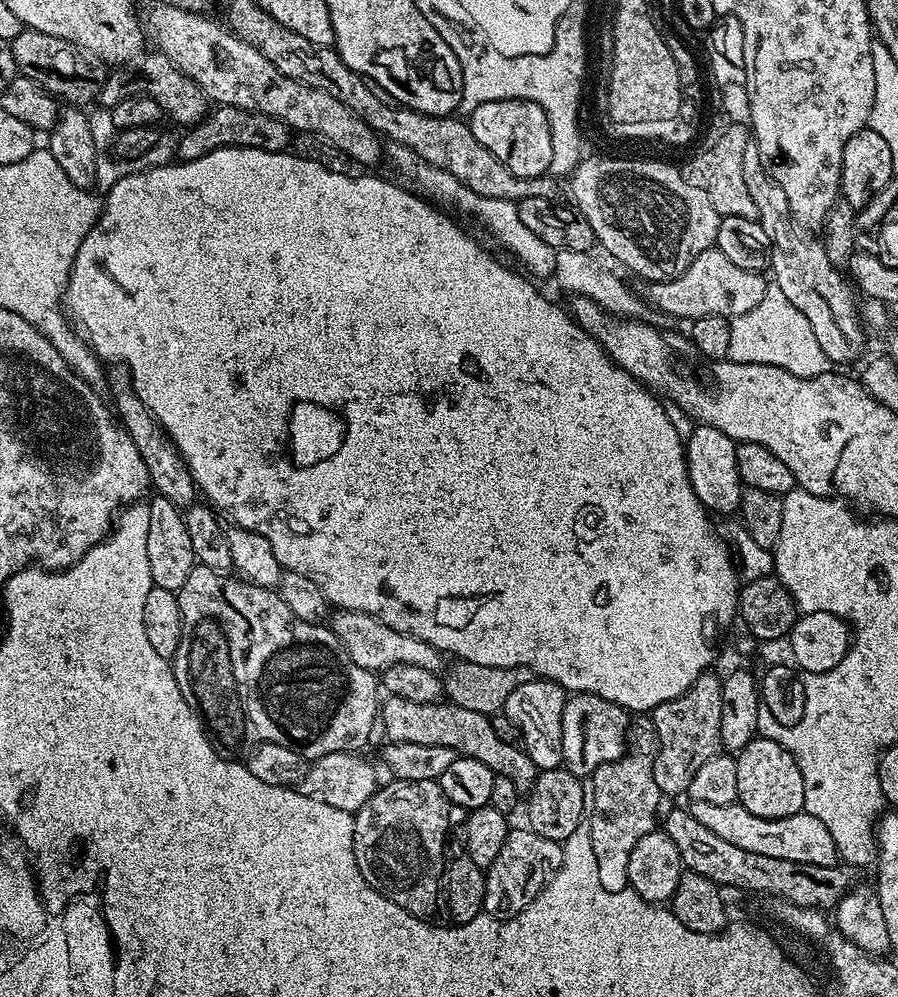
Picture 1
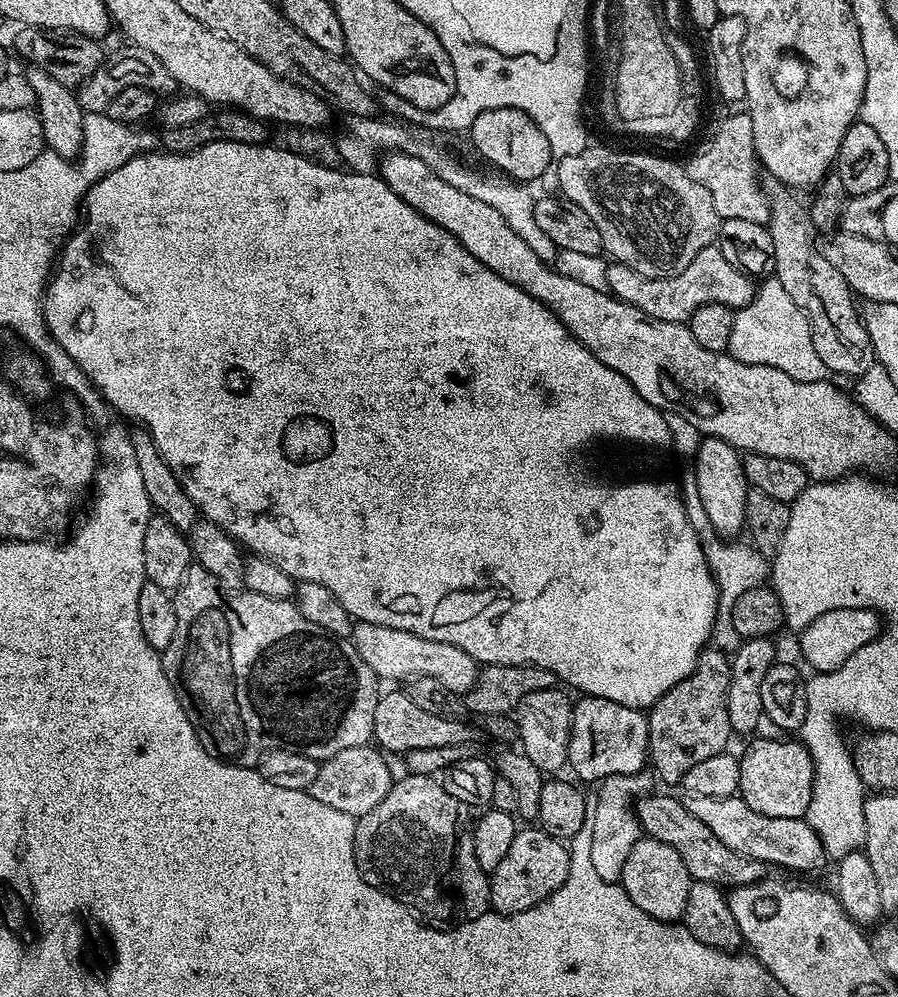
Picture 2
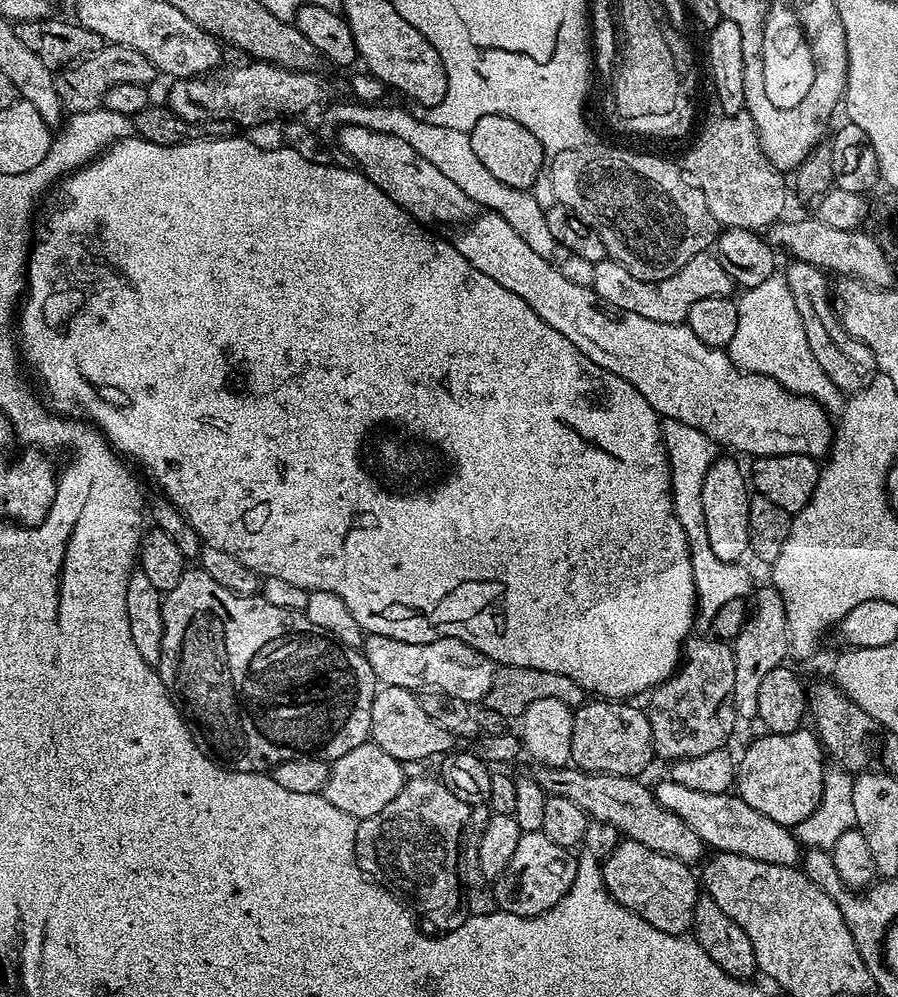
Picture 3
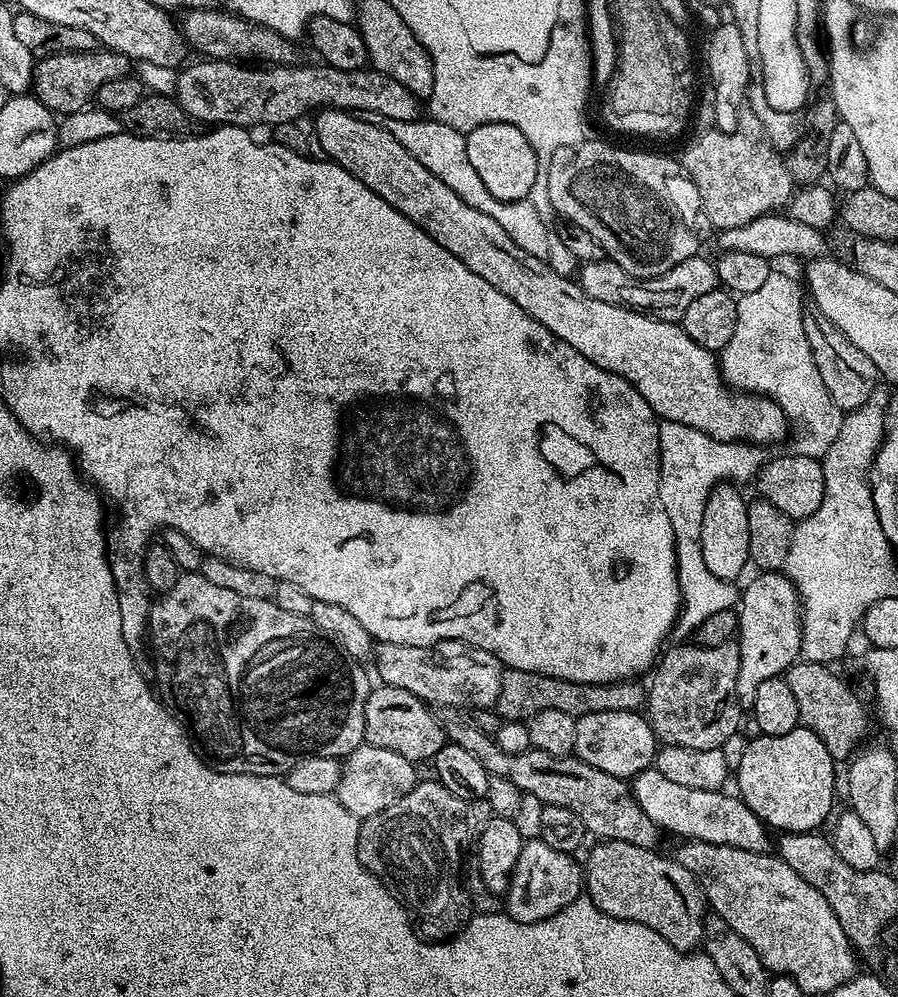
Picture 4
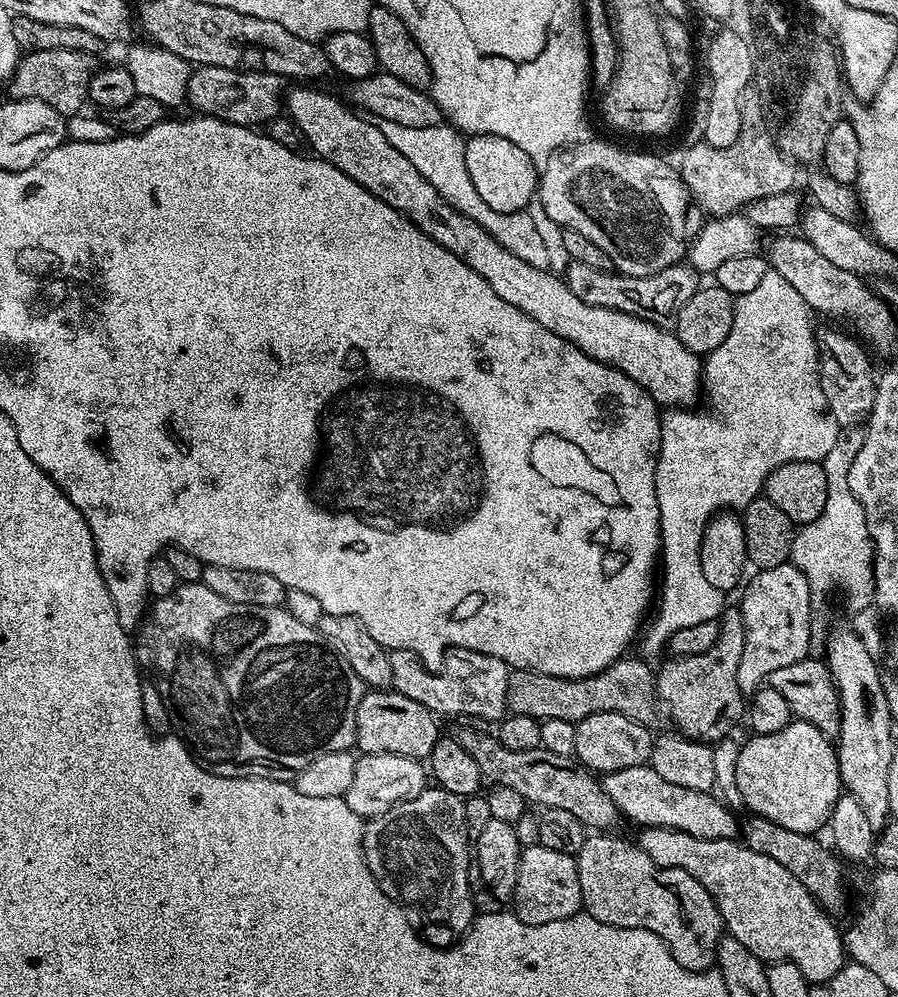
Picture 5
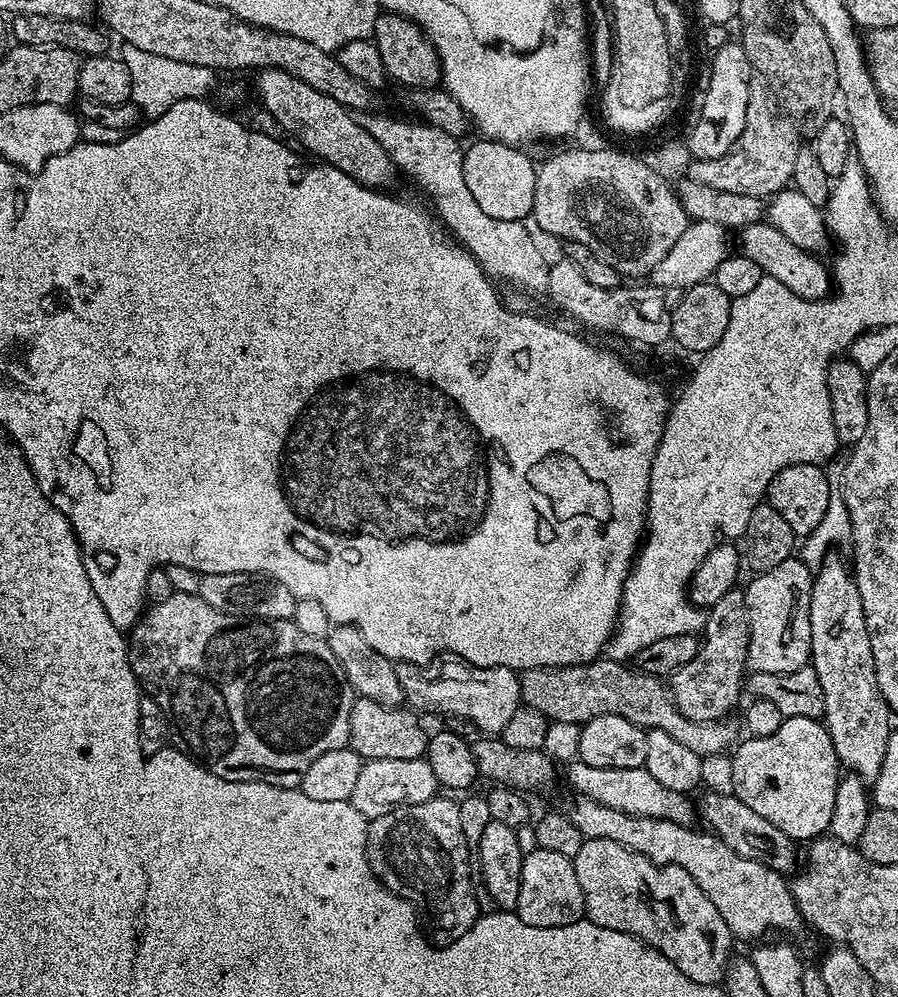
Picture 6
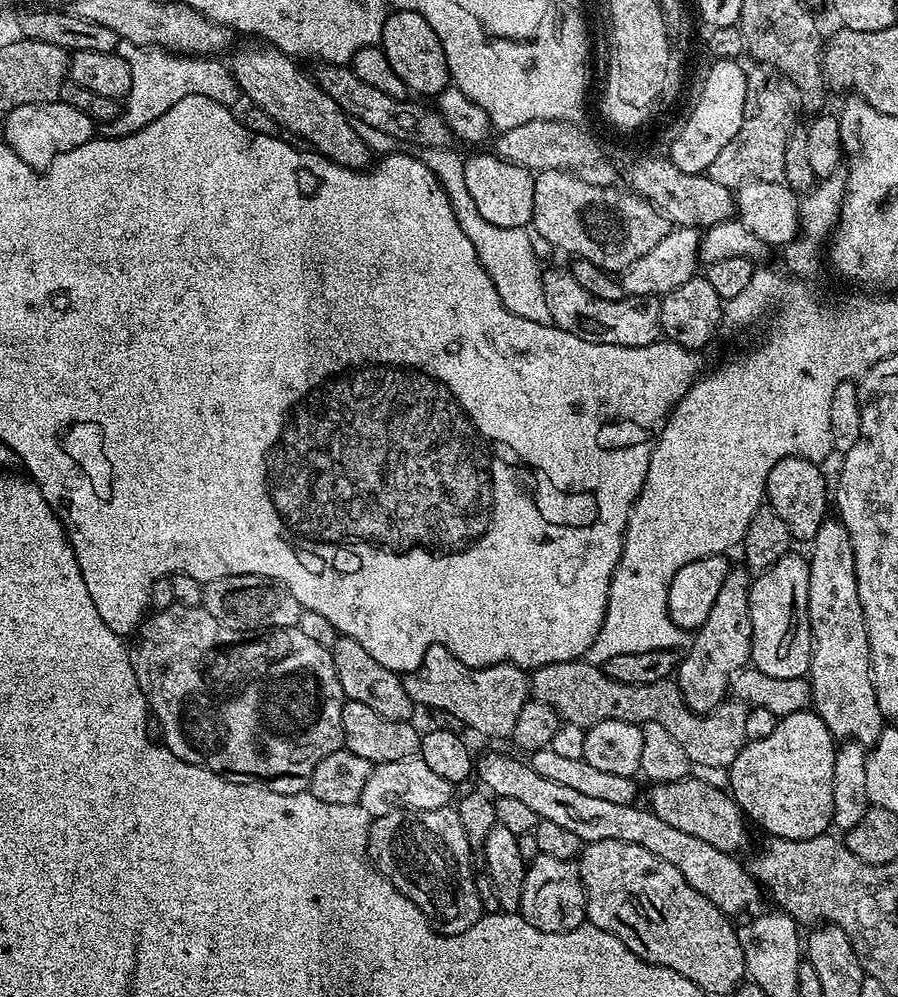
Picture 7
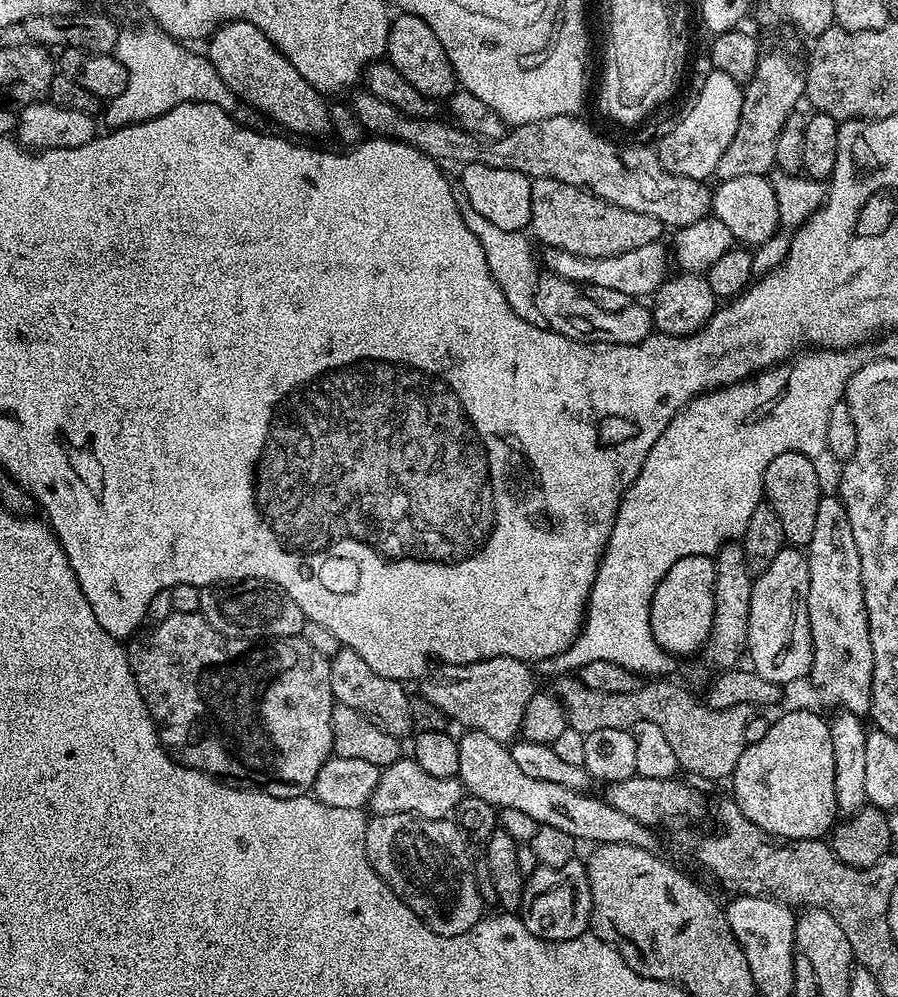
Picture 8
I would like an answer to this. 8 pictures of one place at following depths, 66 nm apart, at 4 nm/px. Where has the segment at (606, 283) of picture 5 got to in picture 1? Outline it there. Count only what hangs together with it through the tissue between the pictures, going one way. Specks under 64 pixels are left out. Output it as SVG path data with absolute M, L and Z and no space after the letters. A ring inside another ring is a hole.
M715 246L702 250L690 266L673 280L657 280L649 283L648 300L660 312L677 316L680 320L691 322L703 316L741 316L754 310L762 298L766 298L769 281L759 272L742 270L735 262L730 262L726 254Z

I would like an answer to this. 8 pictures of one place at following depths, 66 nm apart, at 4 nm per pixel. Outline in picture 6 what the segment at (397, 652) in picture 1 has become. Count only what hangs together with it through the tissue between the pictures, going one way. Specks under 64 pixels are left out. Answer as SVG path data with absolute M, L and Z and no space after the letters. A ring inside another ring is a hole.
M396 664L398 674L398 686L402 686L405 701L413 709L424 712L441 712L444 716L457 716L460 720L469 720L476 728L481 728L481 733L498 734L510 722L510 717L514 715L514 710L522 707L520 699L520 677L511 668L472 668L469 671L468 680L460 682L458 680L430 680L426 673L420 673L421 669L415 664Z

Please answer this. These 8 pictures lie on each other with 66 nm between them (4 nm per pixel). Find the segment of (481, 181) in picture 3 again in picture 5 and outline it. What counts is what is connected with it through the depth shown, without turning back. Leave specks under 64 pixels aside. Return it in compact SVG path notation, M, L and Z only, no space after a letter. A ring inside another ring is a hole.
M443 122L437 125L434 134L396 135L400 136L391 137L394 150L403 154L407 161L414 166L414 170L418 170L418 174L422 174L422 178L426 178L426 182L430 182L430 186L434 186L434 190L438 190L438 194L450 206L454 206L454 210L462 213L466 219L478 222L478 226L487 230L497 243L506 250L510 250L510 254L514 254L522 262L528 262L535 268L548 267L547 252L542 244L542 237L538 234L538 229L534 226L527 211L490 210L490 206L486 206L486 202L482 202L482 198L478 198L478 190L474 190L474 184L470 182L470 170L466 170L466 150L464 149L466 140L457 129L453 128L451 124Z

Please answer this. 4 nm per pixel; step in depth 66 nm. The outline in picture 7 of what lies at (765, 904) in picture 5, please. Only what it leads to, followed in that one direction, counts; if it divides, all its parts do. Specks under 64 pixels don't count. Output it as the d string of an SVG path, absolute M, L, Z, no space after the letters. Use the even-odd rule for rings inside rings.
M488 752L477 759L474 764L475 779L480 779L485 789L493 797L522 798L525 806L530 806L540 820L549 820L558 826L578 834L581 842L590 840L621 840L634 846L642 846L642 850L650 850L662 862L670 862L718 910L722 910L729 918L736 918L740 908L755 909L762 896L762 889L755 876L747 867L739 864L737 857L731 852L723 852L710 842L702 842L702 838L694 838L694 834L682 834L682 830L662 822L647 807L636 808L635 803L619 804L605 802L598 798L589 798L579 790L562 786L558 782L550 782L550 778L542 778L542 774L534 774L530 766L519 764L512 756L503 756L500 752Z

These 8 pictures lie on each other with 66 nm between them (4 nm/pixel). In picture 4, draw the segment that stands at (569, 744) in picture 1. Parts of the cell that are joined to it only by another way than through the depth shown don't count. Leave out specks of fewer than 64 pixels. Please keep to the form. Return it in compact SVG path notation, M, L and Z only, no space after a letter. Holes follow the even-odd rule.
M606 710L598 714L586 714L577 719L576 728L574 755L576 759L594 766L594 770L631 781L639 772L653 767L658 741L652 733L651 724L639 711Z

